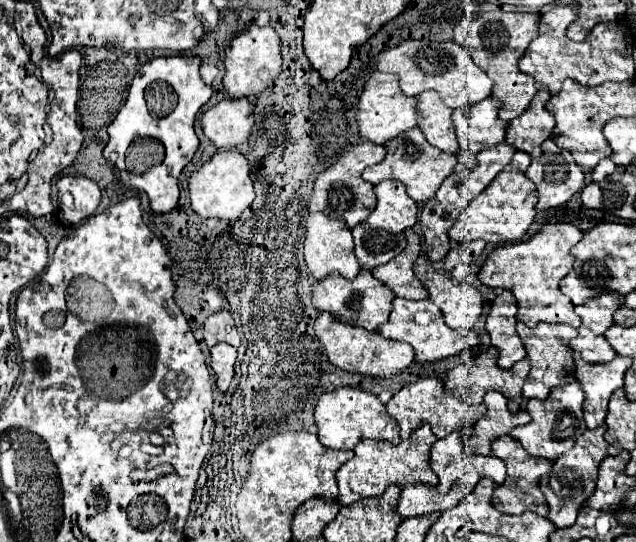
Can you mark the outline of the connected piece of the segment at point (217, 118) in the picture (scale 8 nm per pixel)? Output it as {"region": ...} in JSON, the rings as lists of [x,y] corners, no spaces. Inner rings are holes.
{"region":[[[225,96],[201,116],[203,132],[217,148],[239,146],[251,134],[253,110],[255,104],[249,98]]]}

